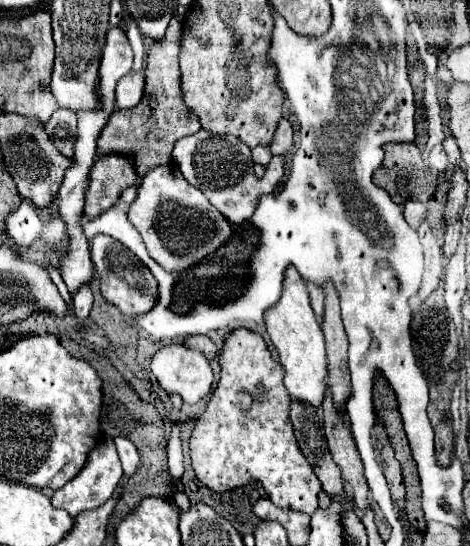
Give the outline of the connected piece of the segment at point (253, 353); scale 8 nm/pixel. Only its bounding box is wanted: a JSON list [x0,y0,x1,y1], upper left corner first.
[190,330,322,514]

